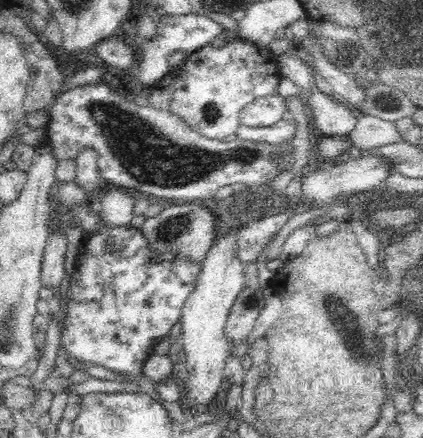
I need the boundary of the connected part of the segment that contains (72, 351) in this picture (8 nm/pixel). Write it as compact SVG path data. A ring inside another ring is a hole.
M101 218L100 225L99 230L93 231L93 234L85 234L81 254L75 262L74 270L72 270L71 279L69 281L69 293L67 294L69 301L65 309L67 318L61 330L60 346L64 347L64 350L69 354L70 358L76 358L76 360L81 360L87 364L97 364L98 366L108 368L108 370L124 373L126 375L142 375L142 377L144 377L142 367L146 360L148 360L148 357L153 353L154 347L161 342L164 336L168 335L172 326L180 320L185 300L188 298L189 292L192 292L194 288L197 276L200 274L200 268L202 268L202 262L196 263L194 261L181 259L178 261L158 262L158 264L155 264L152 262L152 258L158 256L158 253L150 251L150 246L144 238L141 228L134 229L134 227L130 225L108 226L101 222Z

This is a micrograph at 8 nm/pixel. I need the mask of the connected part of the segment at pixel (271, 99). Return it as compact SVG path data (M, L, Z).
M270 94L266 98L256 98L247 104L240 114L240 125L249 128L274 126L283 119L286 112L285 98L280 94Z

